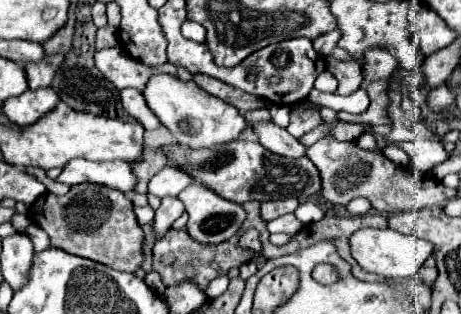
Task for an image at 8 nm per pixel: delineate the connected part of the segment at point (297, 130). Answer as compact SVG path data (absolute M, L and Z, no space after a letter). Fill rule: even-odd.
M314 108L300 109L290 115L290 124L287 127L288 132L294 138L300 138L302 134L314 130L320 126L320 116L314 116Z

